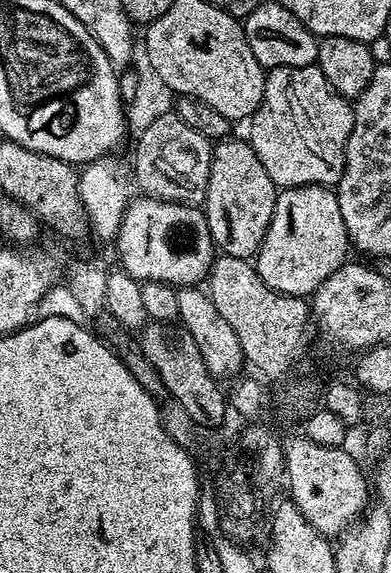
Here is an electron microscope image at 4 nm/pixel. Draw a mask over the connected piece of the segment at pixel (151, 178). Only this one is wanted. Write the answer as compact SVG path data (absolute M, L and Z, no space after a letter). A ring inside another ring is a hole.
M173 111L155 119L149 127L138 134L139 142L135 145L135 181L144 194L158 197L161 201L176 201L182 205L202 206L207 197L207 184L211 170L212 142L208 141L201 131L193 131L189 123L185 123Z

